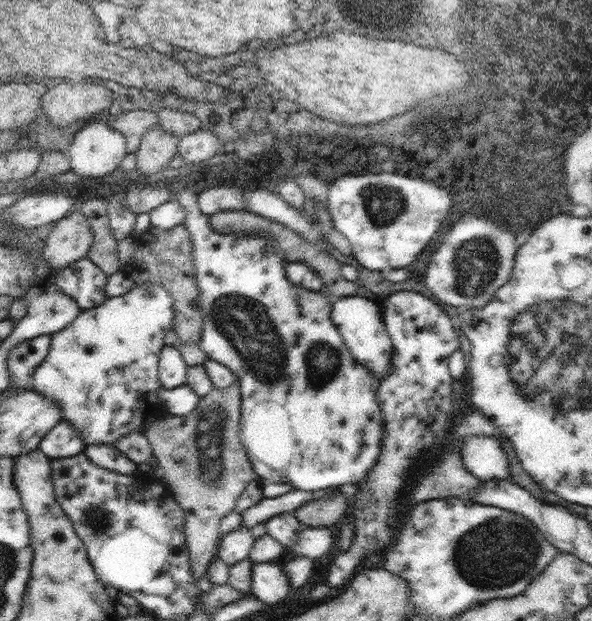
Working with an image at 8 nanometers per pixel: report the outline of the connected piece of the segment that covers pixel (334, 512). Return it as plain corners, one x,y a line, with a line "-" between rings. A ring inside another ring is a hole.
331,496
319,498
299,506
293,516
307,528
321,528
321,526
339,526
345,518
345,508
349,504
349,496

